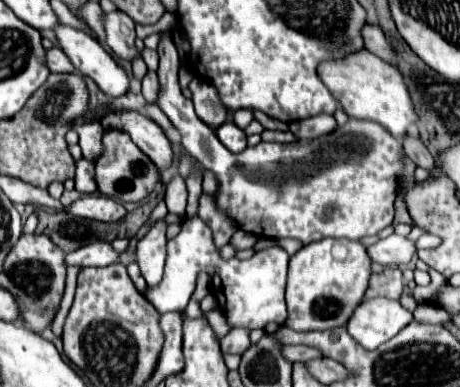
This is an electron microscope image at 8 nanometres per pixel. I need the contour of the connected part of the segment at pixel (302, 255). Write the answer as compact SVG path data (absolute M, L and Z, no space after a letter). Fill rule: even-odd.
M325 238L303 246L289 262L287 280L287 320L283 326L291 330L331 330L335 326L345 326L363 294L367 290L371 276L371 258L367 258L367 248L361 242ZM339 248L343 256L339 256Z

